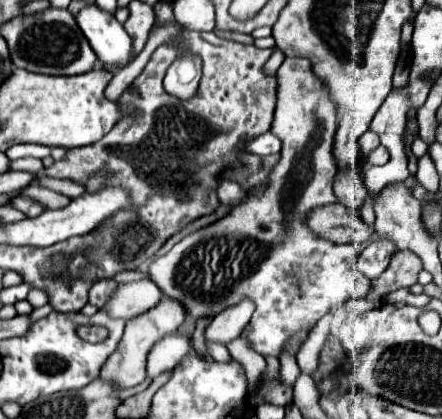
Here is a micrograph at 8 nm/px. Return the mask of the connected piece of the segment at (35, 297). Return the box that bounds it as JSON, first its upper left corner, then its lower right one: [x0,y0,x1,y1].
[27,288,48,308]

